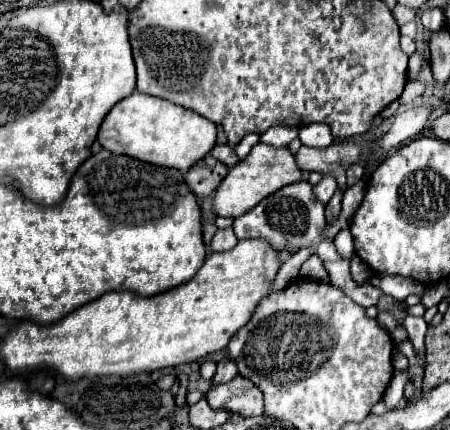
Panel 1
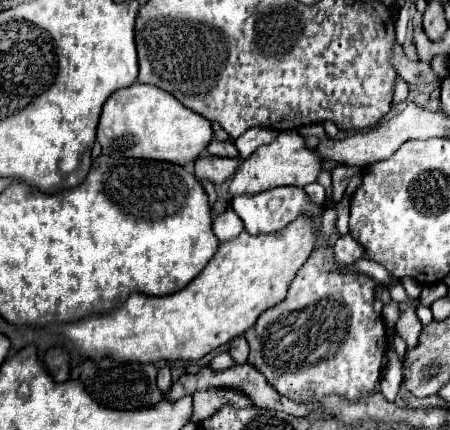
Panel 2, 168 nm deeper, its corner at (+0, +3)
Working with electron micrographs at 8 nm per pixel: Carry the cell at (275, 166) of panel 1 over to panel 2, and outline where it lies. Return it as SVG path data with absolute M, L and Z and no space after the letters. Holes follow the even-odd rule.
M296 130L280 132L276 136L276 140L260 146L250 158L246 158L240 164L240 168L236 170L236 174L230 182L228 196L234 198L240 194L258 194L258 192L278 188L278 186L300 186L300 188L304 188L306 184L316 182L320 168L322 168L322 164L320 164L320 160L316 160L314 150L308 150L304 146L304 138Z

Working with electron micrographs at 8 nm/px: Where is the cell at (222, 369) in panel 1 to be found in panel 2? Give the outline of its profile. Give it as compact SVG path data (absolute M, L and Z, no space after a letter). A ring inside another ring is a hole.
M238 336L238 338L234 338L230 342L230 356L232 356L232 360L236 364L244 364L246 362L246 358L248 358L248 344L246 344L246 340L242 336Z

